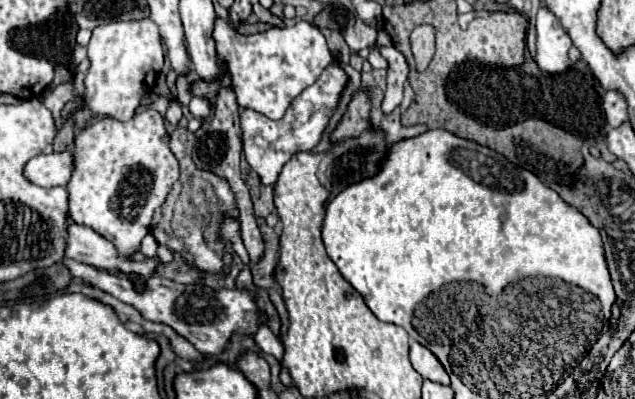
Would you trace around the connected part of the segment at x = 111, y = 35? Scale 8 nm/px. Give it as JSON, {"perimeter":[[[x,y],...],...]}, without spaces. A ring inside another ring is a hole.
{"perimeter":[[[150,20],[110,22],[92,30],[88,44],[90,70],[86,74],[86,104],[94,114],[106,114],[116,120],[130,120],[140,106],[142,96],[156,82],[156,74],[164,64],[164,50],[160,44],[158,26]]]}

